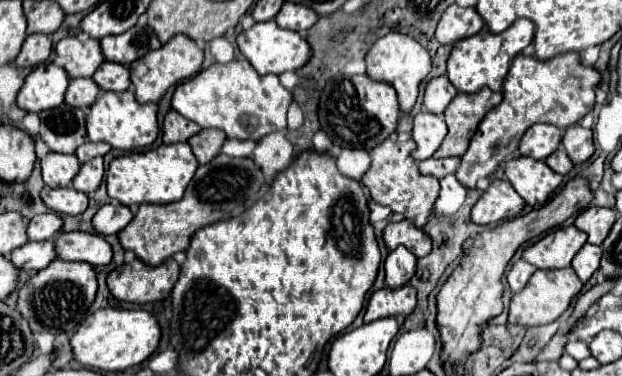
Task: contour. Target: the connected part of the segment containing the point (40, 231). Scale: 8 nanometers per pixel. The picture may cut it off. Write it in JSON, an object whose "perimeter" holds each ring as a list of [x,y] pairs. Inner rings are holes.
{"perimeter":[[[44,213],[36,215],[28,223],[28,239],[30,241],[48,241],[52,239],[62,227],[62,219],[56,213]]]}

